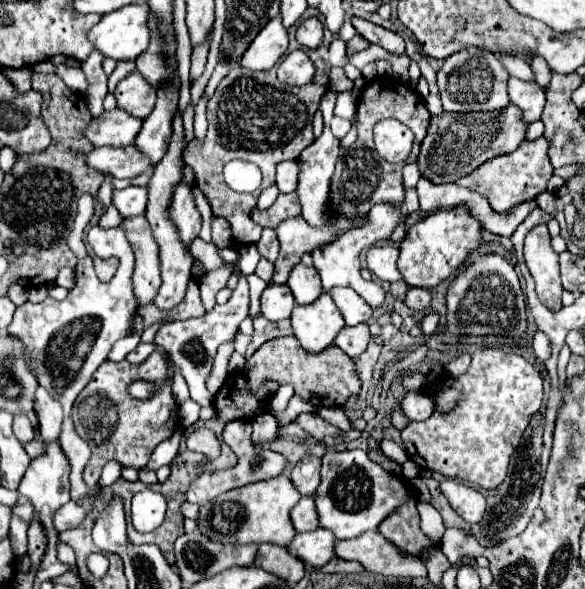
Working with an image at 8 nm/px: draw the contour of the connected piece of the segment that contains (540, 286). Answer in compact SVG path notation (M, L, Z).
M546 225L534 227L524 241L524 259L526 265L536 281L536 293L538 299L552 311L560 311L560 295L562 295L562 283L560 283L560 269L558 269L558 255L550 247L550 235Z

